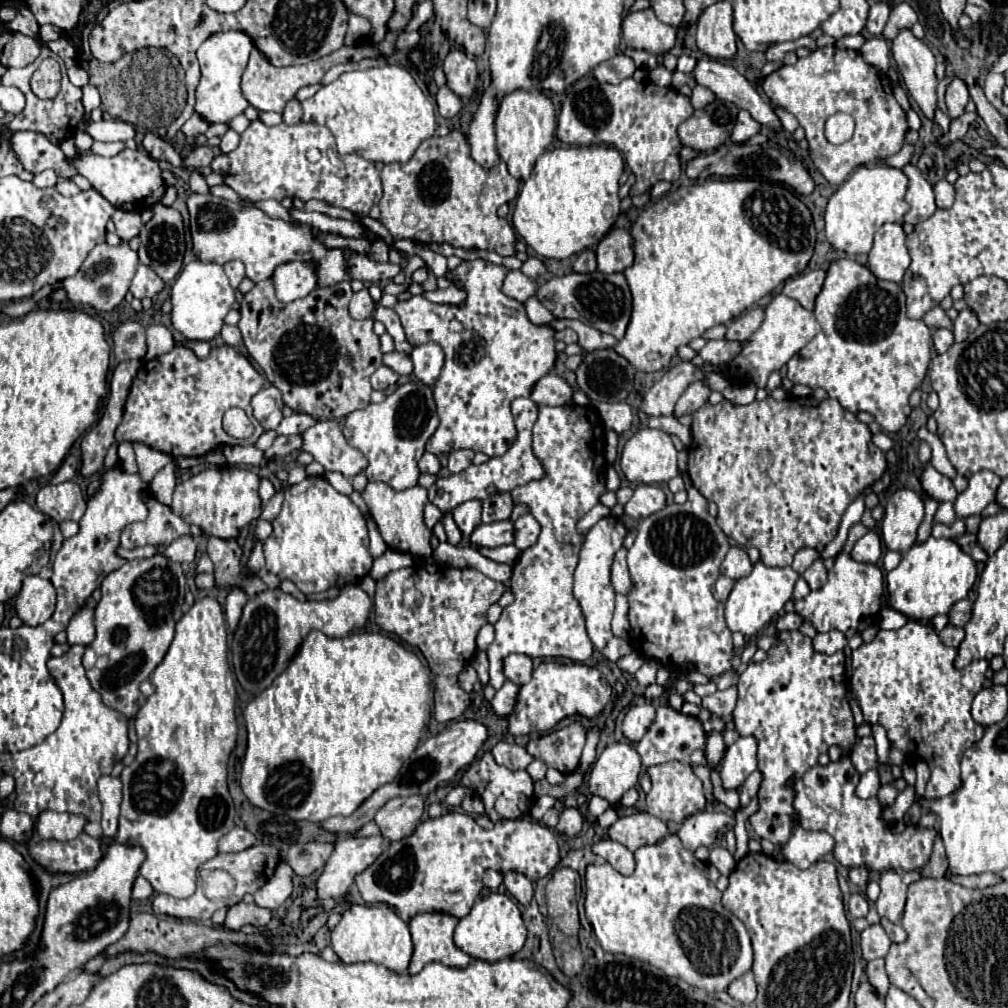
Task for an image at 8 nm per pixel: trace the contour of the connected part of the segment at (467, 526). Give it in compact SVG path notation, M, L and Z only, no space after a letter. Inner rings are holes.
M466 501L462 503L460 507L456 507L452 511L452 517L458 525L458 529L468 537L476 525L480 525L480 509L482 509L482 503L480 501Z

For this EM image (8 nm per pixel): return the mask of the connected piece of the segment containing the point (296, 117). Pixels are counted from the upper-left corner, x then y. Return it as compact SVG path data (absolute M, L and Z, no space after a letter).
M290 99L286 109L284 109L284 113L282 113L282 117L284 117L284 123L288 123L288 125L298 123L302 119L302 105L300 105L300 101L298 99Z

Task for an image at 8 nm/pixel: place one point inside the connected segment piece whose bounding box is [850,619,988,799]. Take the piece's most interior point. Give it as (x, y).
(903, 679)

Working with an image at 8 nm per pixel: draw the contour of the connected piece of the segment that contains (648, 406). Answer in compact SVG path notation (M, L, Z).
M682 361L670 367L660 381L644 395L640 409L650 417L674 415L674 405L692 381L704 381L702 371L698 371L690 361Z

